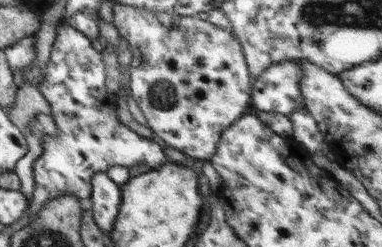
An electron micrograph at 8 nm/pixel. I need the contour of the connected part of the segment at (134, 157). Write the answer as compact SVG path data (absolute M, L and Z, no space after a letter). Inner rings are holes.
M63 20L57 30L58 34L53 45L50 62L44 68L45 83L41 84L40 90L51 101L51 105L55 109L53 116L59 125L59 132L45 136L45 154L41 155L35 164L37 189L35 199L33 199L31 222L37 220L41 216L41 210L45 208L45 204L55 200L57 196L77 194L81 198L91 198L94 193L93 179L99 172L108 172L115 165L131 167L140 163L157 168L169 161L165 149L157 141L139 135L131 127L121 123L121 119L119 119L119 135L117 135L117 103L113 103L113 97L107 87L107 67L104 53L97 51L93 47L93 39L77 29L77 26Z

